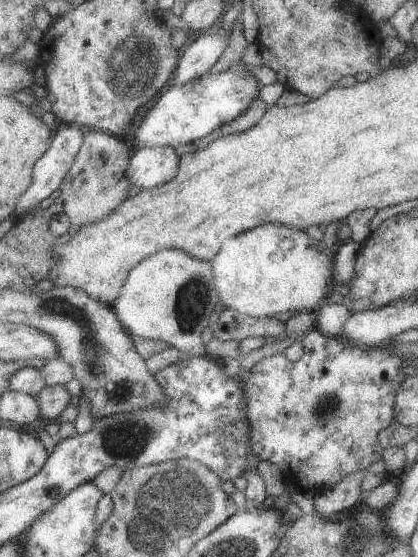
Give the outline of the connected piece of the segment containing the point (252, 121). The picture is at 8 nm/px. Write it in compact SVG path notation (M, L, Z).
M256 98L251 106L248 108L248 111L245 111L243 114L238 116L232 123L225 124L224 126L220 126L218 129L215 129L212 133L209 133L206 137L200 138L196 140L194 143L194 147L196 149L204 149L204 147L208 147L212 141L219 140L220 138L226 137L226 135L234 135L234 133L242 133L242 131L246 131L246 129L250 129L250 127L254 127L266 110L268 109L268 105L261 98Z

